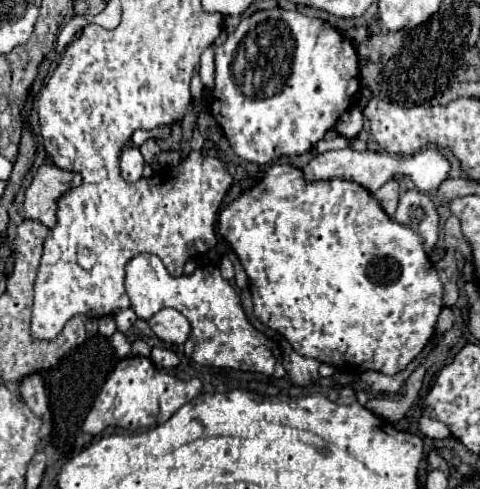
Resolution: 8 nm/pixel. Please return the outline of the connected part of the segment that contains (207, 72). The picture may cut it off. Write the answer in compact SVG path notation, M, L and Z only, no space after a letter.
M207 47L201 55L201 69L199 69L199 77L201 77L201 83L205 85L207 91L213 89L213 73L215 73L215 63L213 63L213 55L215 55L215 49L213 47Z

